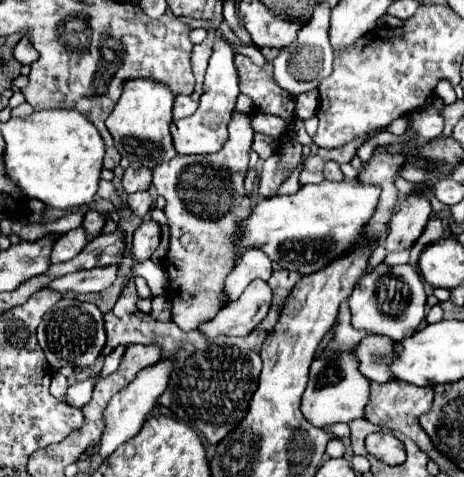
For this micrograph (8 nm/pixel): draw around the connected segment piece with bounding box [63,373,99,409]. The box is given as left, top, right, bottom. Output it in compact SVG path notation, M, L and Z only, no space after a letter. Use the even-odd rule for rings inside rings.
M99 373L93 375L93 377L89 377L89 379L85 379L85 381L77 381L77 383L69 385L63 401L65 401L67 405L75 407L75 409L85 407L87 401L91 399L91 393L93 393L93 387L95 387L97 379L99 379Z

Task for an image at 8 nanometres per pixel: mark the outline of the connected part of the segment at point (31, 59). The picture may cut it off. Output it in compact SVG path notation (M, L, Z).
M23 37L23 39L17 43L13 55L15 55L15 59L17 59L21 65L31 65L31 63L35 63L35 61L39 59L37 49L29 43L27 37Z

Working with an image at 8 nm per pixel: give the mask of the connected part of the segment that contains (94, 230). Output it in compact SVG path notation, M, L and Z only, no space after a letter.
M90 210L89 213L85 215L82 226L83 229L85 229L87 241L93 241L93 239L101 233L101 229L103 229L103 219L101 219L101 215L99 215L97 211Z

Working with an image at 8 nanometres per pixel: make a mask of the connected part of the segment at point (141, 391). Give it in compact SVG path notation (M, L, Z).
M159 361L157 365L149 367L149 369L143 369L137 379L131 381L131 385L127 385L123 391L119 391L117 395L111 397L109 405L105 407L103 411L103 421L105 421L105 429L101 433L101 439L99 439L99 445L97 445L97 457L101 461L105 461L119 445L123 445L127 439L135 437L143 425L143 421L147 419L147 415L151 413L151 409L157 405L157 399L159 395L165 391L167 387L167 379L169 379L169 373L171 373L171 367L173 363L163 363Z

